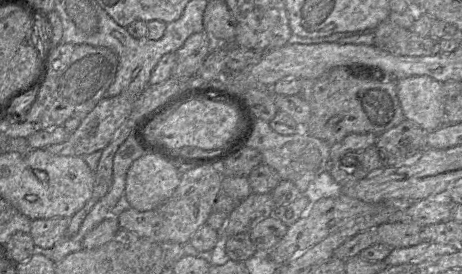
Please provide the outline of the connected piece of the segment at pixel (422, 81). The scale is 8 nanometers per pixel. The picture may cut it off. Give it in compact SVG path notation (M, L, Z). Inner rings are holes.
M411 76L395 81L397 96L406 120L415 122L427 133L444 125L443 83L429 76Z

